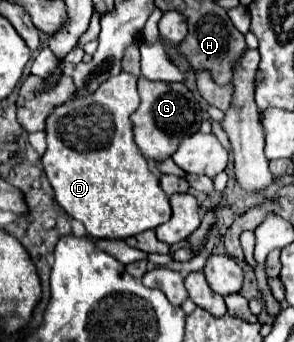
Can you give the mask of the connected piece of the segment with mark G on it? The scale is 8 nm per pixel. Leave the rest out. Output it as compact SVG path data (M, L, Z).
M139 77L139 97L141 97L141 103L137 111L131 115L135 143L147 159L165 161L177 151L179 143L185 137L199 131L201 105L197 103L195 95L183 83L149 81L145 77Z

